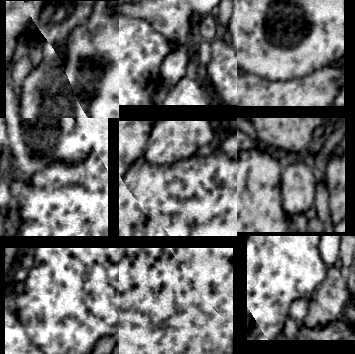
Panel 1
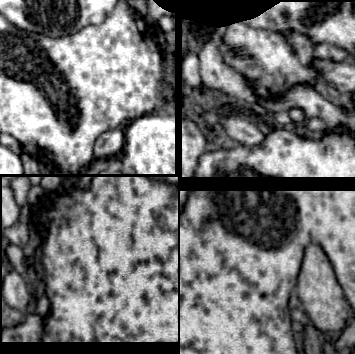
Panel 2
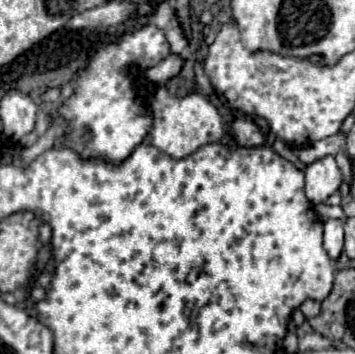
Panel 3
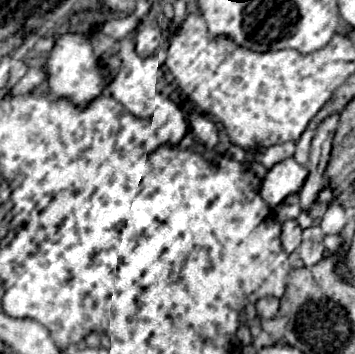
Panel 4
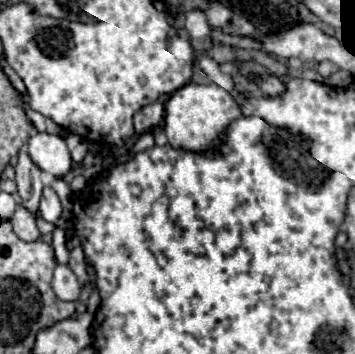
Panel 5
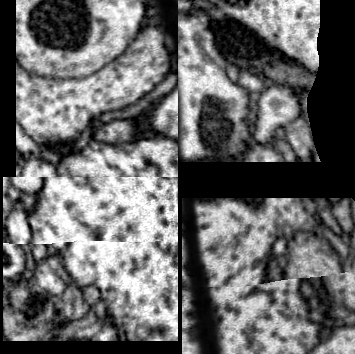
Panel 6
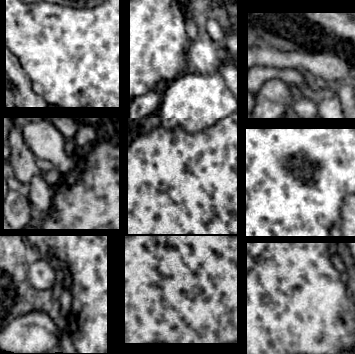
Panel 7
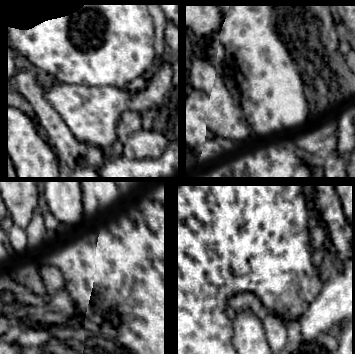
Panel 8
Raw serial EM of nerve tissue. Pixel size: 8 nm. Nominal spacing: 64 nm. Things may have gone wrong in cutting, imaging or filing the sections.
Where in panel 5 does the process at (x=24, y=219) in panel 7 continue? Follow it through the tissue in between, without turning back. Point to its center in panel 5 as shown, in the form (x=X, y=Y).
(x=27, y=230)

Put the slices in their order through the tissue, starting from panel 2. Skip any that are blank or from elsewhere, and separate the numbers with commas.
2, 5, 7, 4, 3, 6, 1, 8

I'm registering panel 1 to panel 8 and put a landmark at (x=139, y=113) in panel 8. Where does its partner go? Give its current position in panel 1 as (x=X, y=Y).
(x=239, y=100)

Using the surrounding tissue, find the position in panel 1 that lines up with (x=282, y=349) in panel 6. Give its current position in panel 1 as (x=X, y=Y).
(x=42, y=317)

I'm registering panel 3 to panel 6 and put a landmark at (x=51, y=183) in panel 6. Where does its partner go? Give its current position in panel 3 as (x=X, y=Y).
(x=298, y=192)

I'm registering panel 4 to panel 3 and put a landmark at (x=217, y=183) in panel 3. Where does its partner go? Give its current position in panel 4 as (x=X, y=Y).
(x=178, y=178)

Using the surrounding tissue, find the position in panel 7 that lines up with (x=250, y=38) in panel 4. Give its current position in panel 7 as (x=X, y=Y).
(x=94, y=0)

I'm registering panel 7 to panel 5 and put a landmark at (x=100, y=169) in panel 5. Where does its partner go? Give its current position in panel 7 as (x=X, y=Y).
(x=91, y=155)

